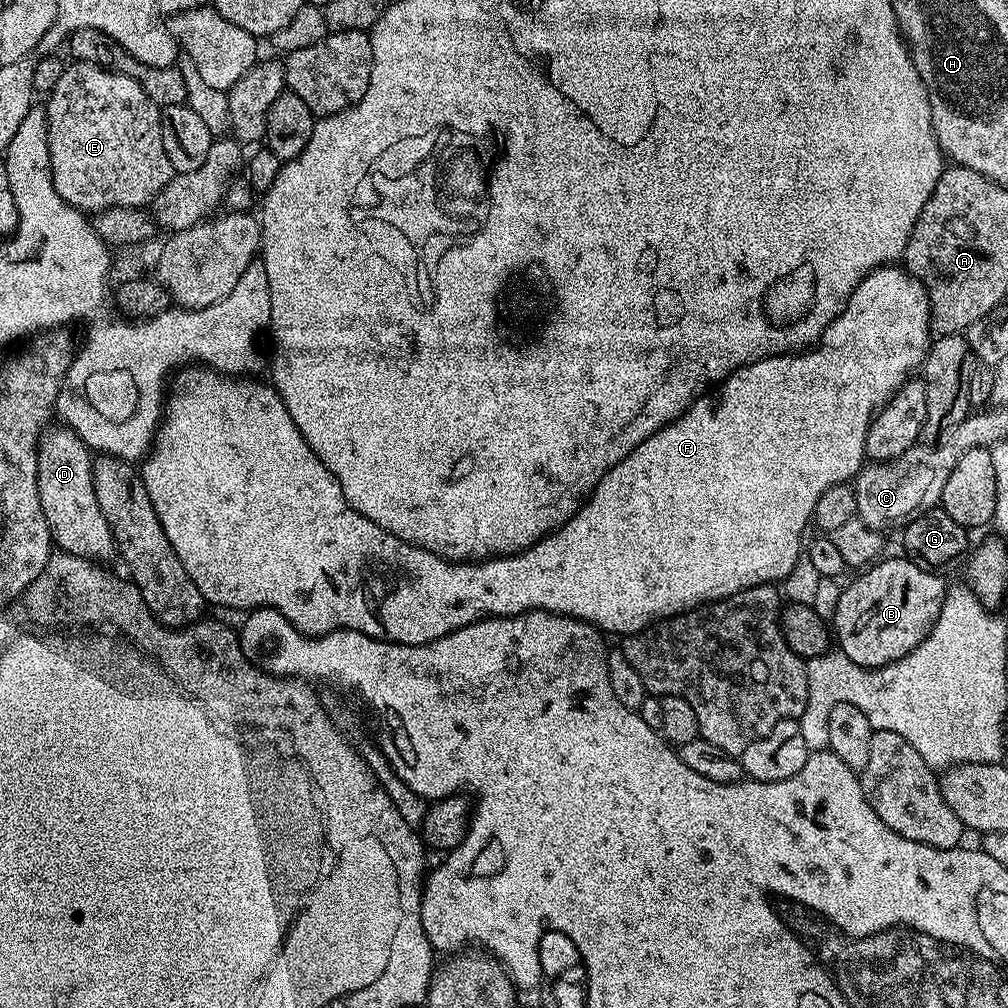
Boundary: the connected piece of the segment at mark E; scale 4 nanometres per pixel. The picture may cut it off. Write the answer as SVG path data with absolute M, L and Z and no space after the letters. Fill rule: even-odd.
M78 60L65 67L62 78L58 78L58 86L54 86L47 100L52 184L70 206L85 214L107 208L144 208L172 181L170 158L166 158L162 146L160 108L134 78Z

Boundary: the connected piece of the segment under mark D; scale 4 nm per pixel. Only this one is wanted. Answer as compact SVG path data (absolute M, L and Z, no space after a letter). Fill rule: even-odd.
M67 426L49 427L40 437L36 450L36 481L38 498L42 502L42 514L46 514L52 543L61 552L81 556L83 560L108 562L117 555L102 509L98 507L98 494L94 494L92 481L93 453Z

